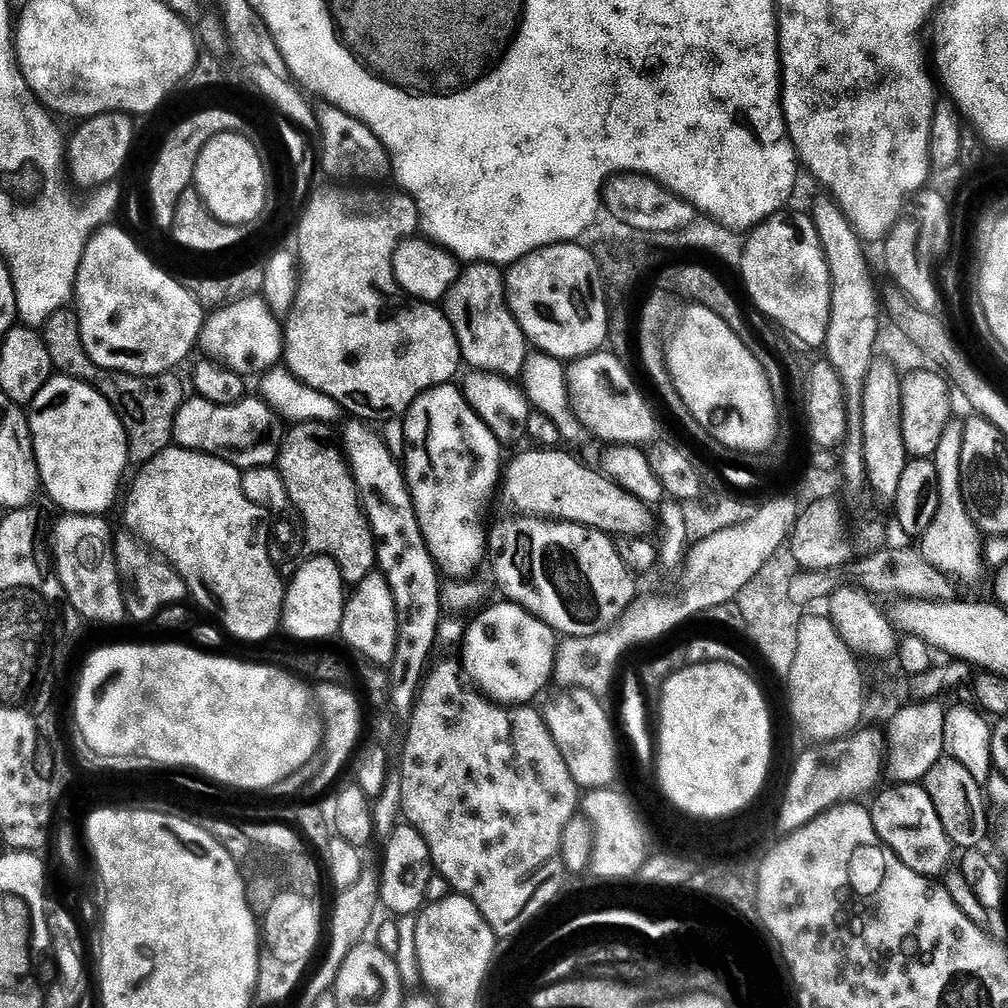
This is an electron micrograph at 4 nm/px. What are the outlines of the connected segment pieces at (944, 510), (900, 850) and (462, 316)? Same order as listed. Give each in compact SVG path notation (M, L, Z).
M954 418L942 434L935 454L936 473L938 474L938 514L922 537L922 555L928 563L944 572L955 581L965 580L972 584L984 572L984 544L977 521L966 510L962 498L960 481L960 455L964 441L964 420Z
M896 782L892 786L885 792L877 791L876 801L870 804L878 838L910 870L929 878L943 877L949 871L954 845L946 830L942 830L942 821L938 819L938 810L934 810L934 802L930 802L930 794L926 794L920 782Z
M469 263L444 297L442 307L450 326L454 326L463 363L469 369L516 378L528 362L530 341L510 310L504 278L505 273L495 264Z

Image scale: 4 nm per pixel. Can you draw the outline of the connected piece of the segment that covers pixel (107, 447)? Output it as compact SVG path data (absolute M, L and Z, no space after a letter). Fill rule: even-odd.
M56 374L46 382L46 386L42 386L42 390L38 390L38 394L27 409L27 414L43 491L45 493L48 491L49 498L58 507L64 508L60 510L65 513L77 516L108 514L116 495L120 492L124 471L130 468L128 435L119 414L112 409L112 403L84 380Z

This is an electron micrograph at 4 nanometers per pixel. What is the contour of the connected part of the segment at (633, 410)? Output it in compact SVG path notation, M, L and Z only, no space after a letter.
M610 350L592 352L567 365L568 392L572 395L576 416L585 431L609 445L645 447L658 439L658 422L648 412L648 404L617 353Z

